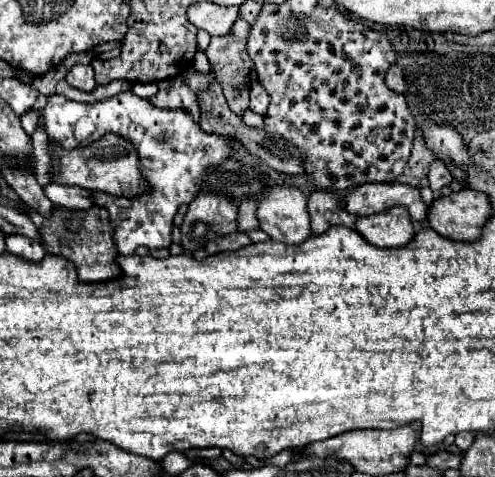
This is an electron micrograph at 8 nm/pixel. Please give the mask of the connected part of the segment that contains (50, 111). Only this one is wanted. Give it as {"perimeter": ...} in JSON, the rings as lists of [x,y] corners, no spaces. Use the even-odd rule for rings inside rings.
{"perimeter":[[[131,91],[119,93],[115,97],[97,101],[97,103],[77,103],[69,101],[63,95],[49,97],[49,103],[41,111],[29,111],[21,115],[23,129],[31,135],[43,113],[45,129],[51,141],[61,143],[63,149],[73,149],[75,145],[89,145],[101,139],[105,133],[117,133],[129,139],[139,157],[143,177],[149,181],[151,193],[139,195],[133,199],[113,197],[113,203],[107,207],[111,223],[115,227],[113,239],[121,255],[131,255],[133,249],[145,245],[169,247],[173,217],[181,203],[191,203],[199,193],[199,177],[205,175],[205,169],[219,165],[231,155],[231,147],[225,137],[205,133],[197,123],[191,121],[191,115],[181,109],[157,109],[147,99],[137,97]]]}

